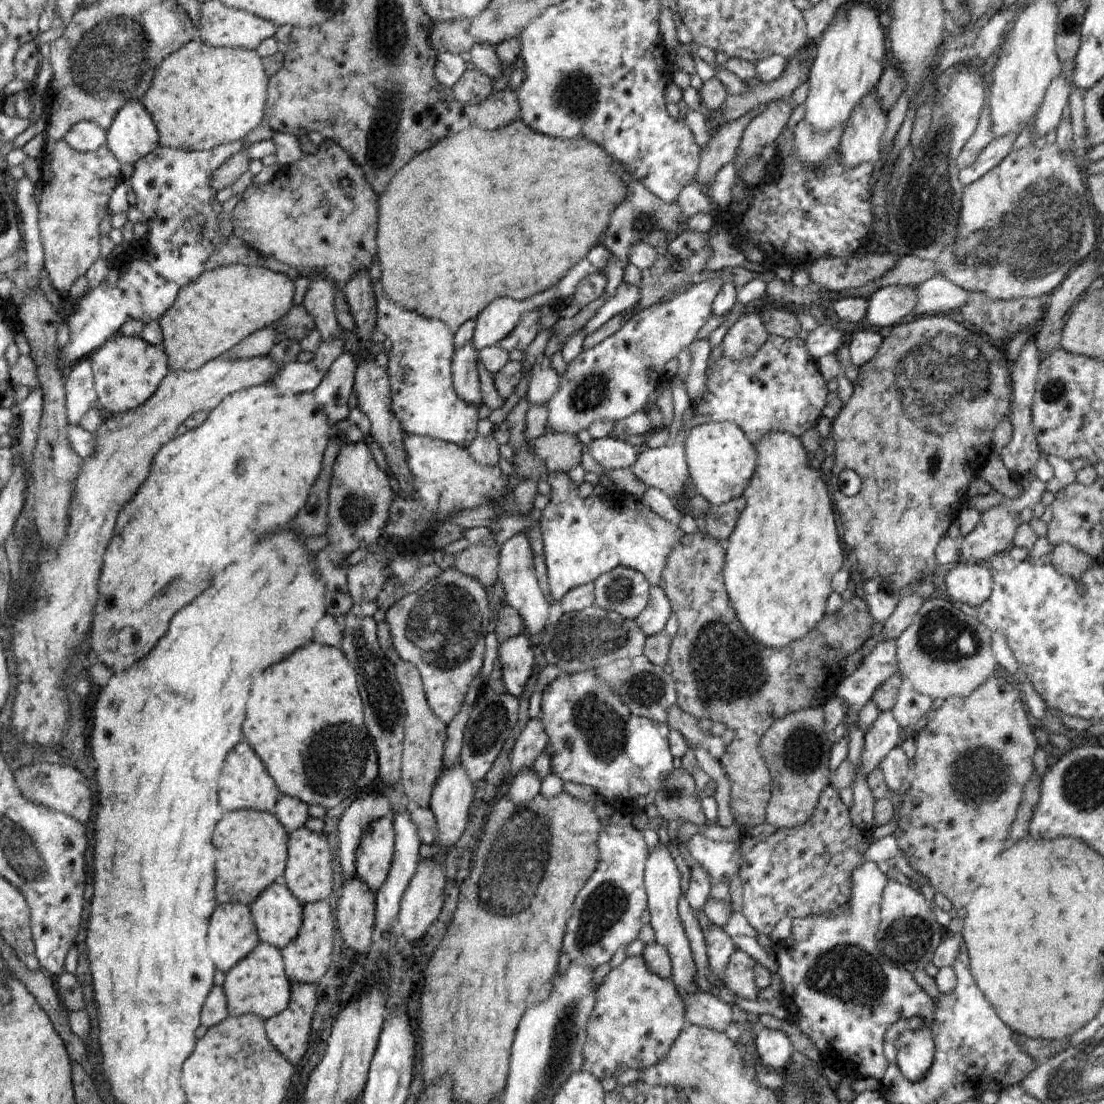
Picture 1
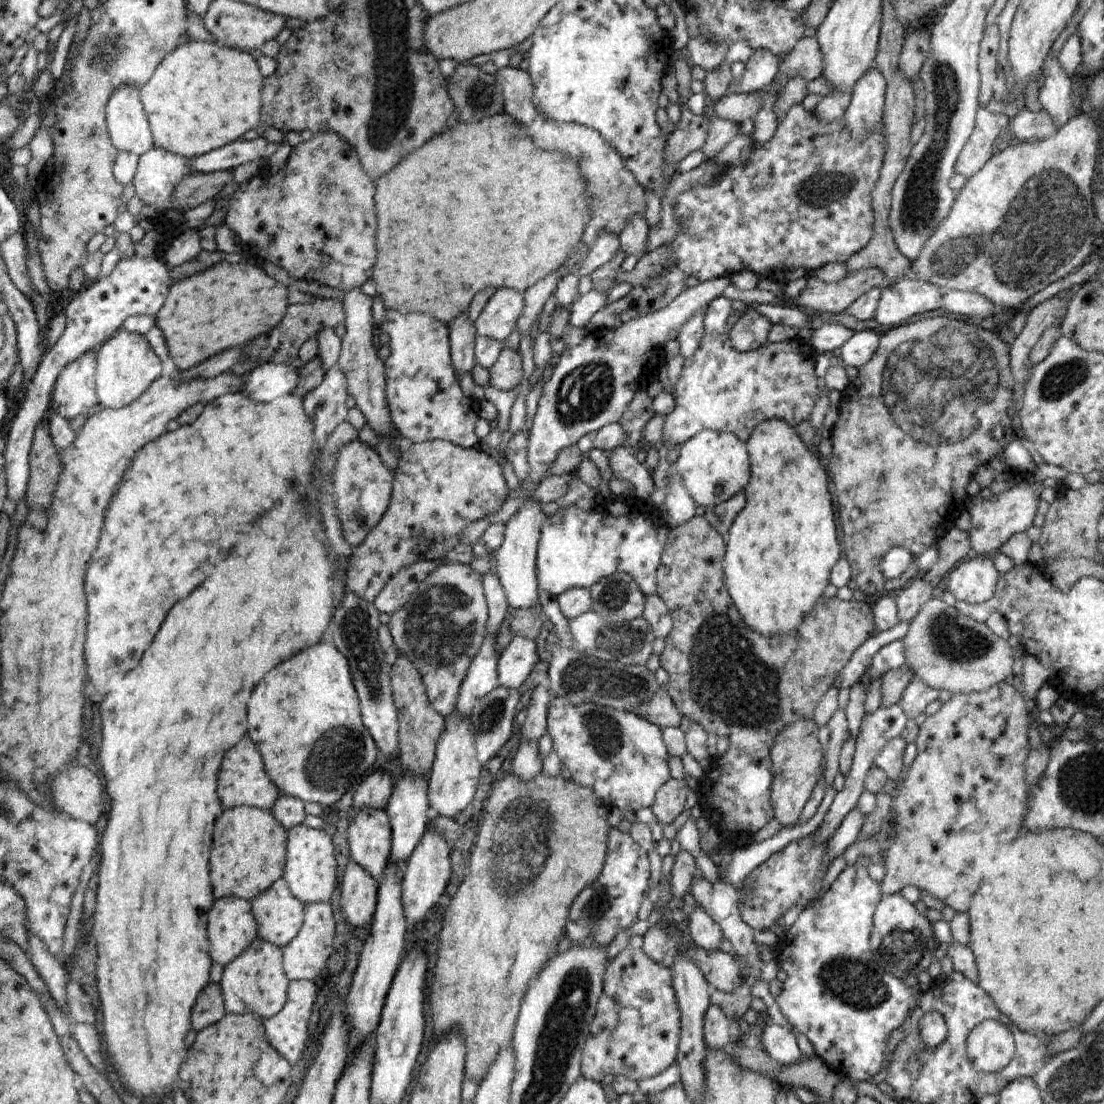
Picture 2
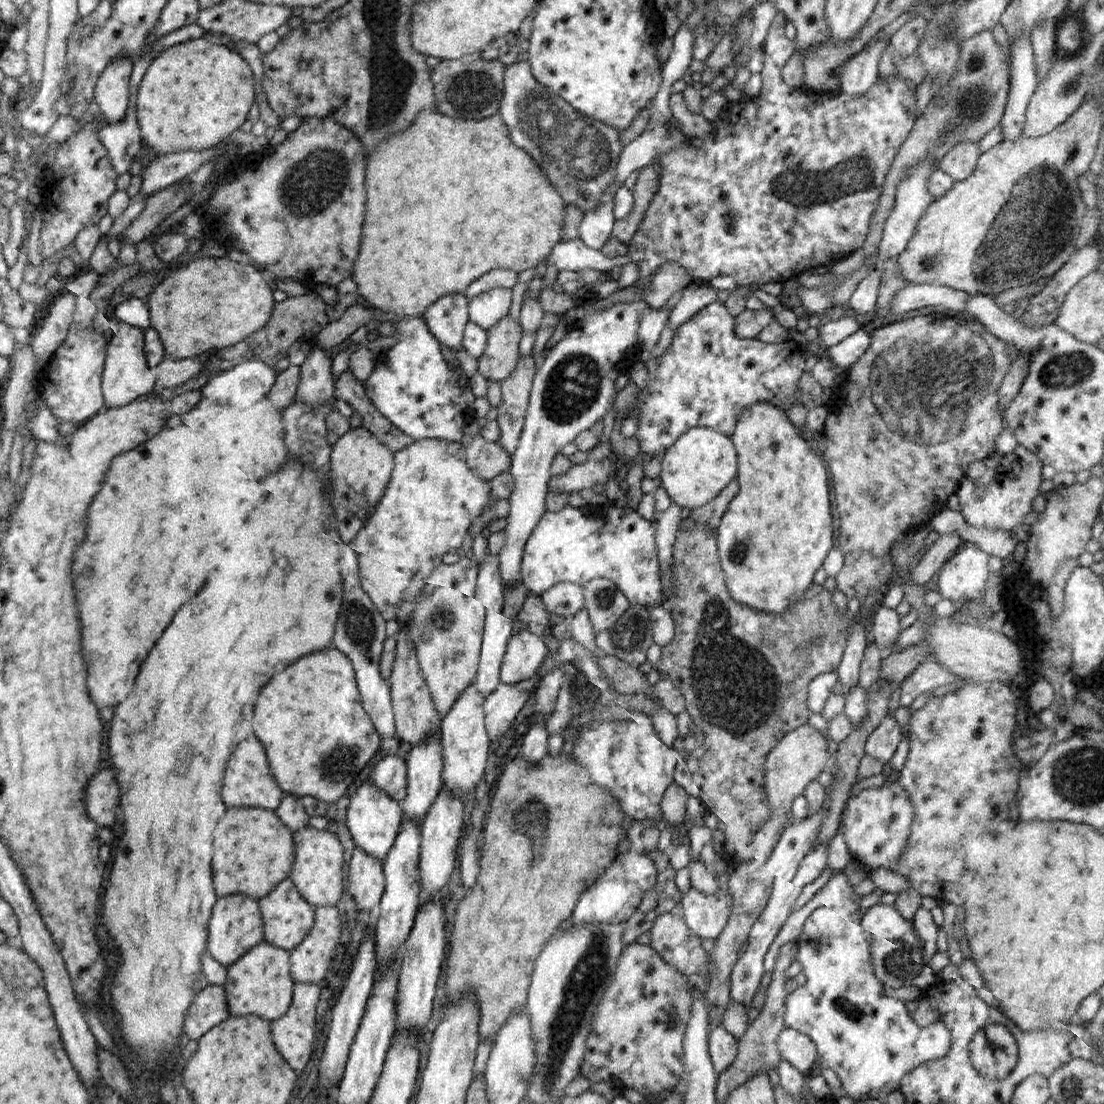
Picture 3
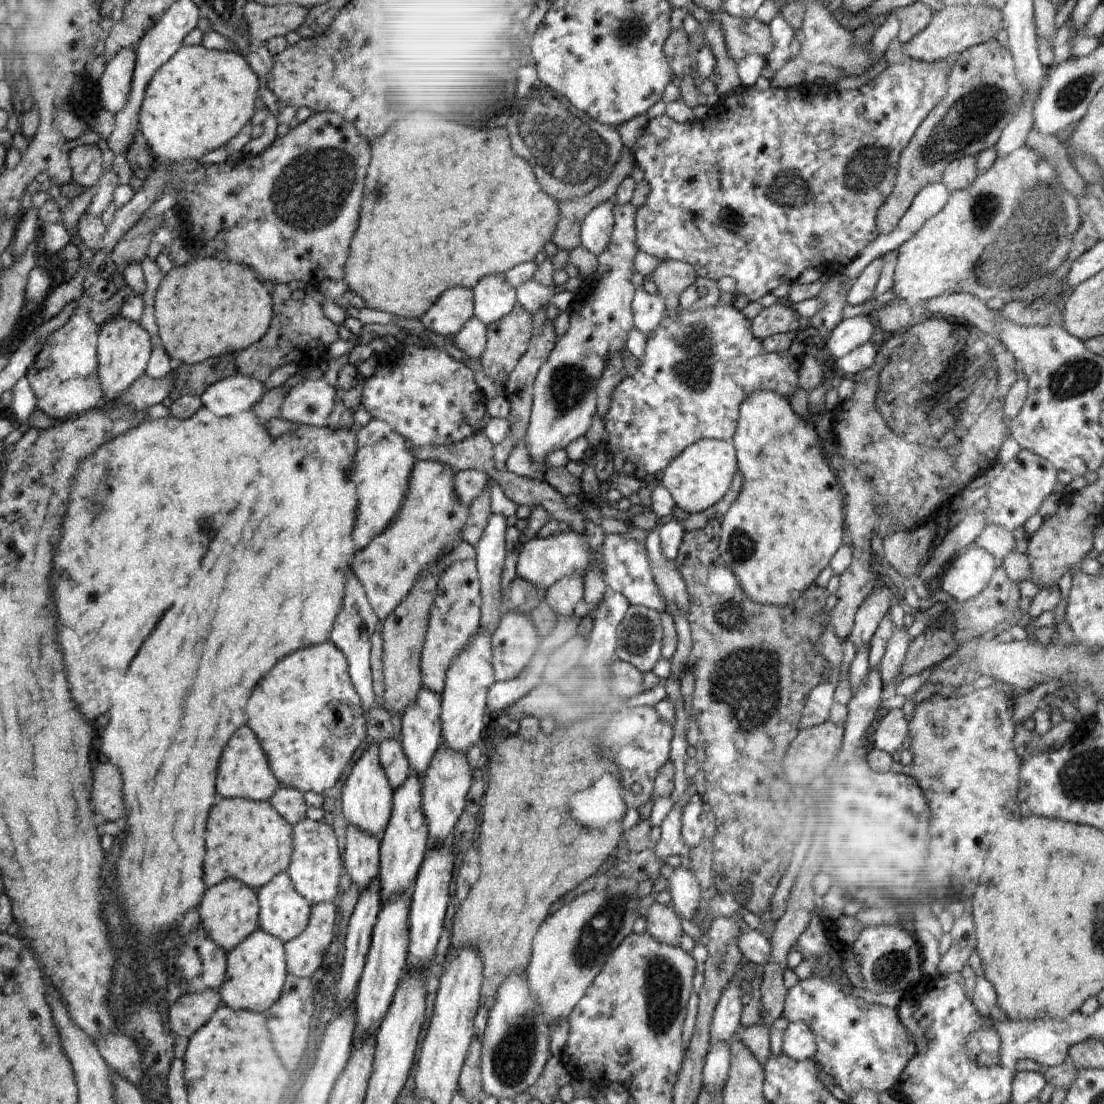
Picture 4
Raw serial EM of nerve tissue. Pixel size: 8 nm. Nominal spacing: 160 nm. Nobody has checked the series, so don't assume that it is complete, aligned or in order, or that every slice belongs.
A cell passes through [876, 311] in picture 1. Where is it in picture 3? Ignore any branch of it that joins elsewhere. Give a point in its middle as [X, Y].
[912, 297]

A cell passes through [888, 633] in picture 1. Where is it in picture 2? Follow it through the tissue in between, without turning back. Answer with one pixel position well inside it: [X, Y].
[909, 604]

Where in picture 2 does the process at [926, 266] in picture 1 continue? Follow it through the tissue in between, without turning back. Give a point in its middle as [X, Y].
[824, 297]

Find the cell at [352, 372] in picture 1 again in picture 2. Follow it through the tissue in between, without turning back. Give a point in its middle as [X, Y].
[327, 404]

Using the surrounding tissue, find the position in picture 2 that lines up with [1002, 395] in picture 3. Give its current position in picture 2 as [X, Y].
[1008, 399]

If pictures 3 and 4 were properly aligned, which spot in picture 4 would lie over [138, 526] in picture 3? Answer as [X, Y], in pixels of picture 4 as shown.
[132, 522]

